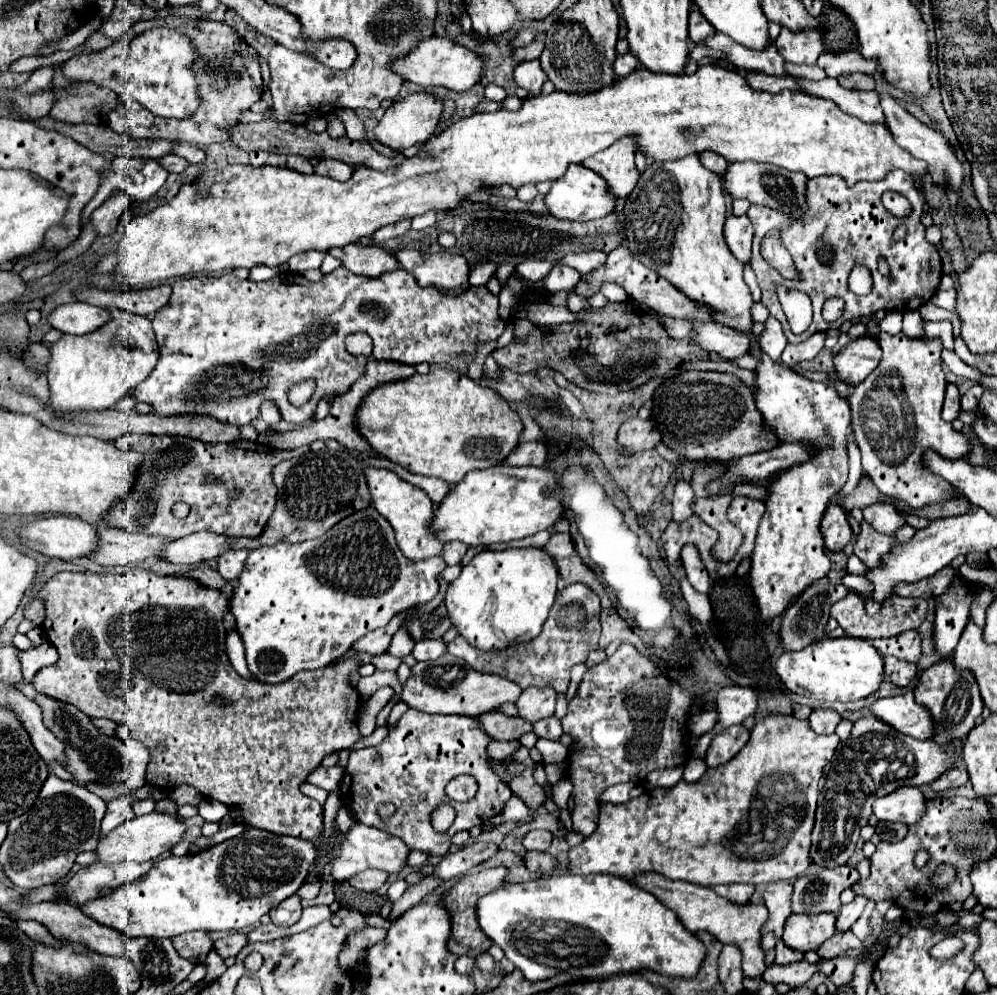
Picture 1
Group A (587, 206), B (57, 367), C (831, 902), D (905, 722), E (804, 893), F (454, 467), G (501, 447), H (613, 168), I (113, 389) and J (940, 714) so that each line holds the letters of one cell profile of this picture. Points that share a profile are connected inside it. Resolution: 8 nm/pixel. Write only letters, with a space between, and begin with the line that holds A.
A
B I
C E
D
F G
H
J

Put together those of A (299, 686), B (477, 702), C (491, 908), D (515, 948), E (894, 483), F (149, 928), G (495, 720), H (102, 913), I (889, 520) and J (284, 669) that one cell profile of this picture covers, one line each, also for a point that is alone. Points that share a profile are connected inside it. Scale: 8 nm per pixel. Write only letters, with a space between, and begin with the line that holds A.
A
B
C D
E
F H
G
I
J

